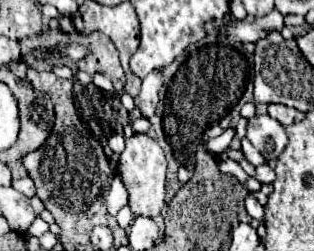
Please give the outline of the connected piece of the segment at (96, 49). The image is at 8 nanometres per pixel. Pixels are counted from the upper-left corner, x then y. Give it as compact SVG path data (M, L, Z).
M92 32L90 36L72 34L72 38L86 46L87 55L79 63L70 60L72 66L68 67L72 70L79 69L84 72L89 72L90 68L90 71L104 74L108 80L112 80L116 94L122 94L124 92L124 70L120 66L118 50L112 44L112 40L102 32Z

